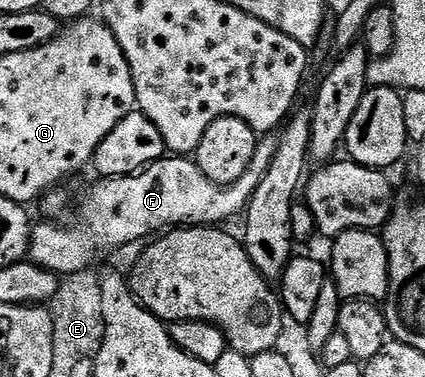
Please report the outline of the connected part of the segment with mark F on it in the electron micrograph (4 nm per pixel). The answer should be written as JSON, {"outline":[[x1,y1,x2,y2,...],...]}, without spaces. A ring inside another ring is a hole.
{"outline":[[259,139,256,154,252,158,248,170,244,170,244,174,240,174,240,178,236,178,236,182,231,184,221,185,204,178,197,163,190,158,161,158,154,164,147,164,142,171,135,175,99,179,99,184,92,185,90,193,83,198,82,205,78,208,78,214,71,224,35,223,33,225,30,233,29,259,40,267,47,268,49,272,57,272,59,277,65,278,74,272,93,269,95,267,93,264,97,260,106,260,111,253,126,243,145,241,171,226,221,225,234,215,245,213,252,194,256,194,256,186,260,186,260,180,264,178,264,174,268,174,268,166,272,166,272,158,276,154,277,145,277,139]]}

